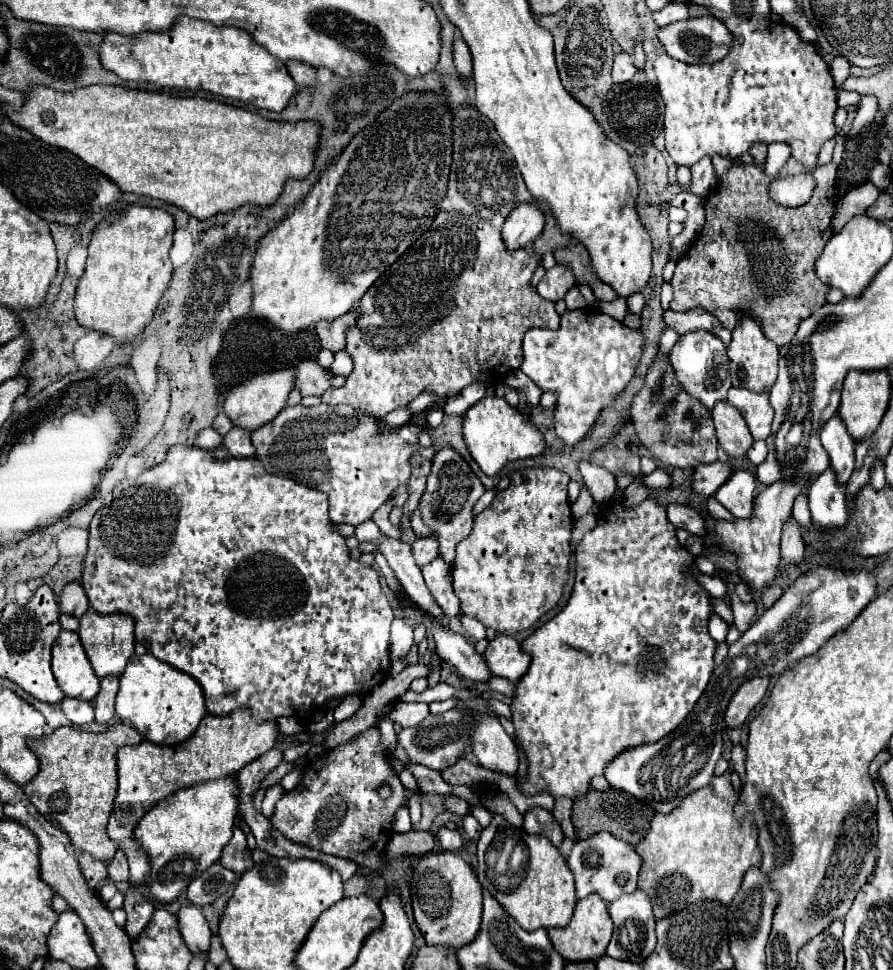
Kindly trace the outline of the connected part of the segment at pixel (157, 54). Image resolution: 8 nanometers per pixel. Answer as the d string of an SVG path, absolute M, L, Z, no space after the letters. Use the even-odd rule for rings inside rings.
M176 19L176 27L166 33L104 35L100 61L124 81L152 83L162 89L202 89L276 113L282 113L298 93L286 65L258 45L246 29L216 27L196 19Z

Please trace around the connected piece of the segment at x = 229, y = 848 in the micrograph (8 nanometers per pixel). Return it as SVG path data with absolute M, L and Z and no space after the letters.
M234 827L234 835L230 839L230 843L224 847L220 863L232 871L236 871L238 875L242 875L246 869L250 869L254 865L252 855L246 847L246 835L240 831L240 827Z

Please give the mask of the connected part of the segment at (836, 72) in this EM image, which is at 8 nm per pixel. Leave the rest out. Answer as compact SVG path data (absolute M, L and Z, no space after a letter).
M834 57L834 61L830 63L830 73L832 73L832 77L834 77L834 85L836 85L836 87L842 87L844 81L848 79L848 75L850 75L850 65L848 65L848 61L846 61L844 57Z

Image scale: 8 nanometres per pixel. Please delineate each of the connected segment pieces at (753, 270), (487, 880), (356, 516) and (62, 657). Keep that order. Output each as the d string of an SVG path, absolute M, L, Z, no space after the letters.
M752 163L732 167L722 185L718 185L704 197L706 225L696 243L690 245L690 249L676 265L672 277L674 299L670 301L670 309L690 311L694 307L702 307L706 311L712 311L712 315L720 319L720 323L730 331L740 323L740 319L750 317L758 321L766 339L774 341L778 347L786 345L794 337L800 321L824 305L824 295L828 293L828 287L824 287L824 283L820 283L816 275L812 275L812 267L824 245L832 237L830 221L836 205L836 167L832 163L816 167L816 171L812 171L812 177L816 181L816 189L810 201L800 207L782 207L768 195L772 179L764 177L762 167L756 167Z
M494 815L492 823L482 831L478 839L478 881L490 895L502 905L502 909L516 919L526 931L566 927L574 905L574 877L566 865L566 859L558 853L548 839L528 835L524 829L508 825L500 815Z
M294 405L284 407L272 423L254 431L252 445L256 459L268 473L322 491L330 501L330 519L334 523L356 525L370 519L388 495L408 481L418 431L420 427L416 425L388 431L380 425L380 419L348 405Z
M60 631L52 645L52 671L66 697L92 701L98 695L100 679L92 671L78 633Z

